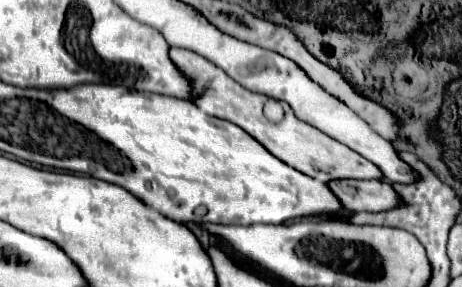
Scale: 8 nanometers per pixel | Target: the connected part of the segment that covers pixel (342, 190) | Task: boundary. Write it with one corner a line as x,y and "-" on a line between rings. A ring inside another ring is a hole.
338,179
338,181
330,181
330,189
342,201
344,209
352,213
360,213
360,211
380,213
400,205
400,195
396,195
394,187
384,181

